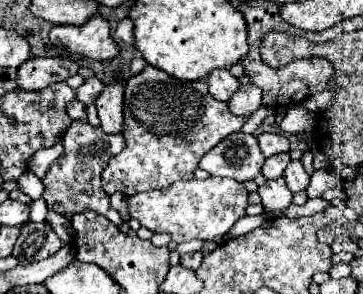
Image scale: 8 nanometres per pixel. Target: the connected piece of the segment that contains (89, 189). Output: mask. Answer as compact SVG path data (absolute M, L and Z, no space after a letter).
M74 121L64 131L62 145L64 145L64 153L52 163L50 171L42 179L42 183L46 187L44 201L46 201L48 209L56 211L60 215L68 215L68 217L74 213L82 213L82 211L96 211L98 215L108 217L114 225L120 227L124 223L124 219L120 217L120 213L116 209L112 209L108 195L102 191L100 173L106 167L108 159L118 155L126 147L124 137L120 133L118 135L106 135L102 129L92 127L90 123Z

